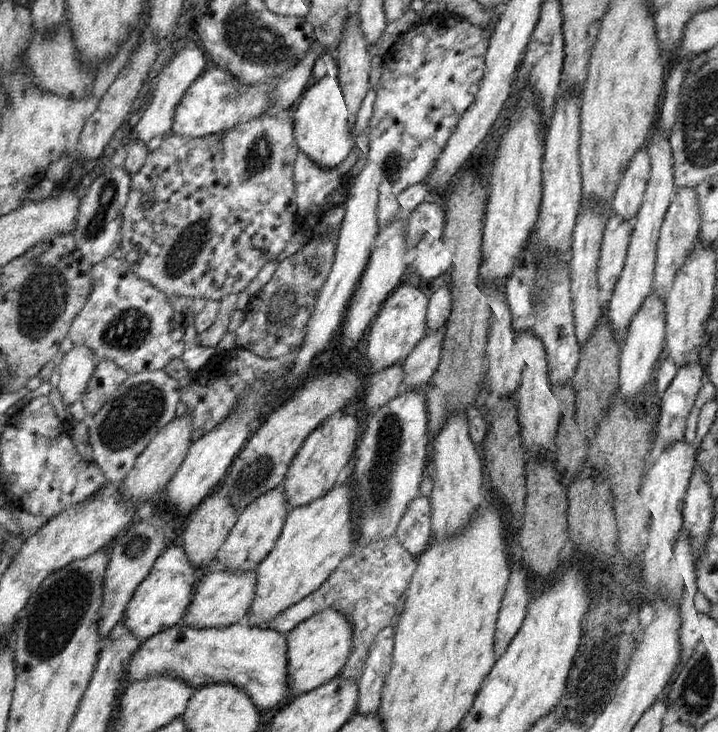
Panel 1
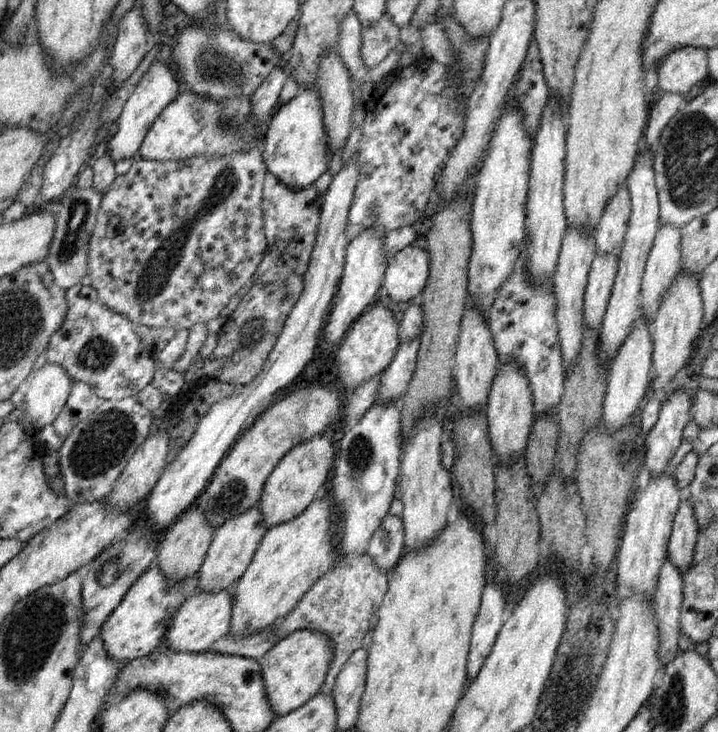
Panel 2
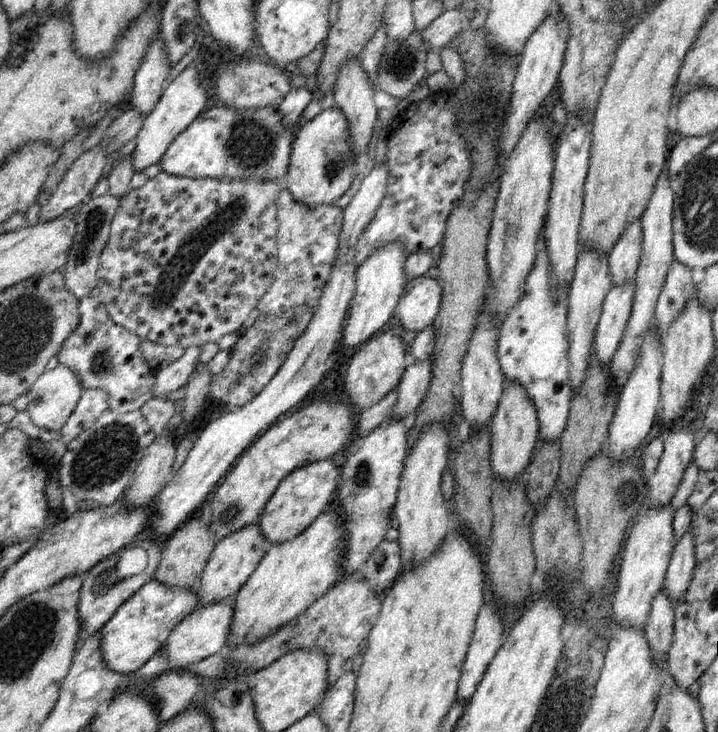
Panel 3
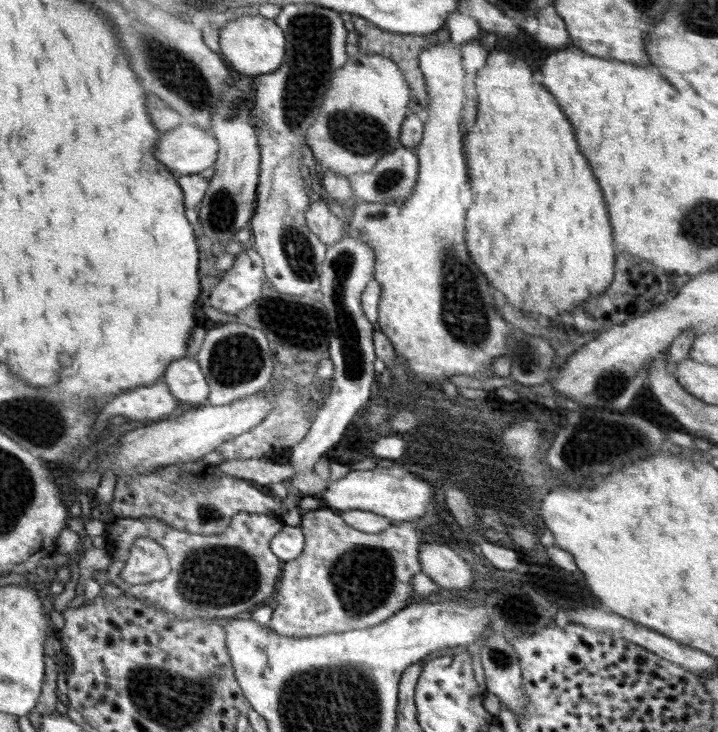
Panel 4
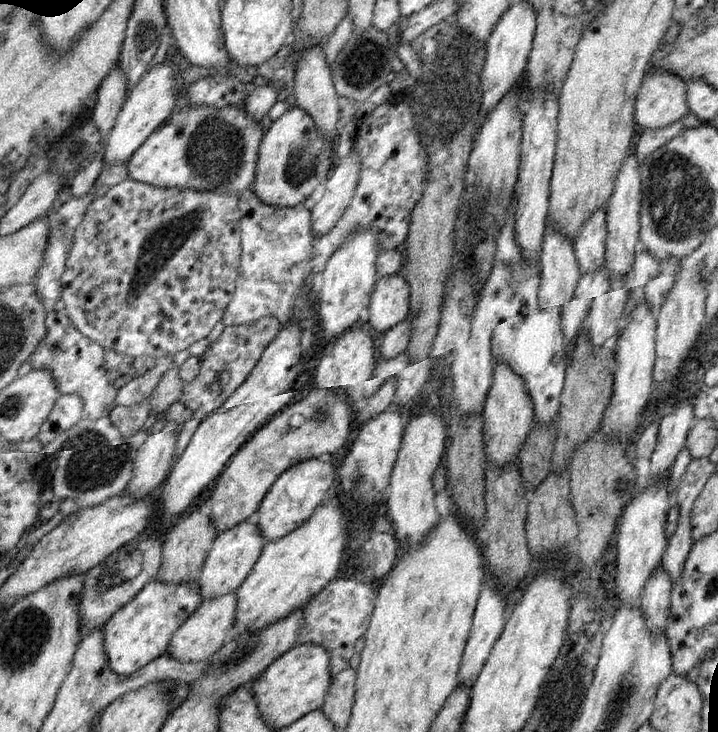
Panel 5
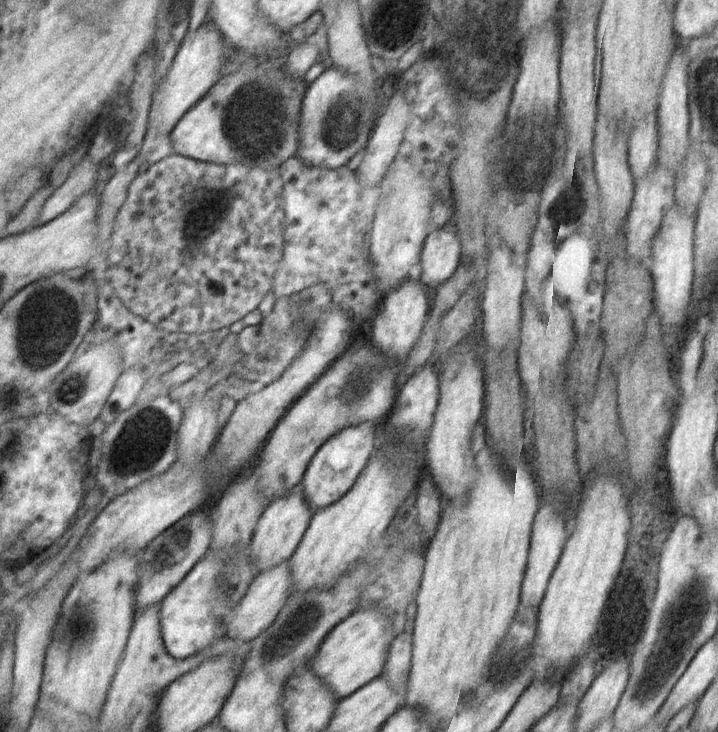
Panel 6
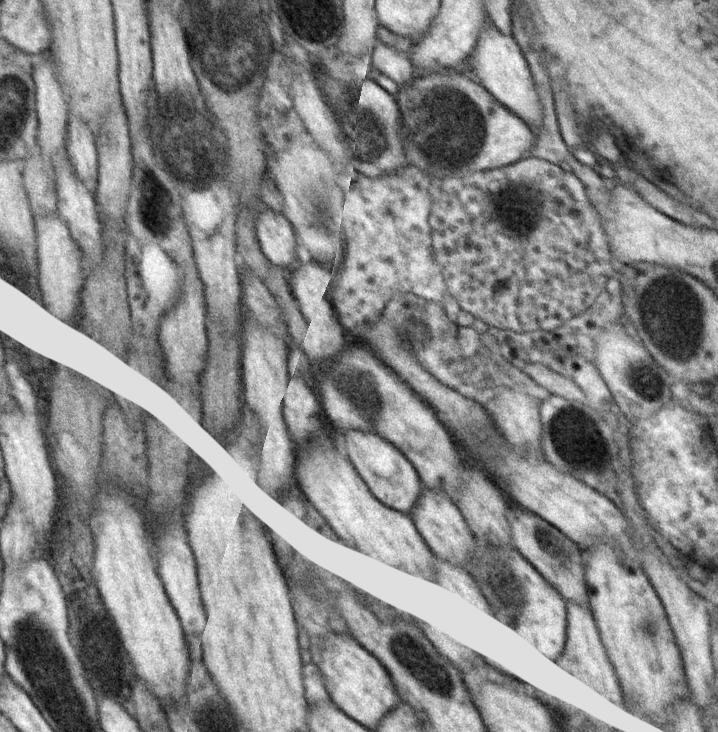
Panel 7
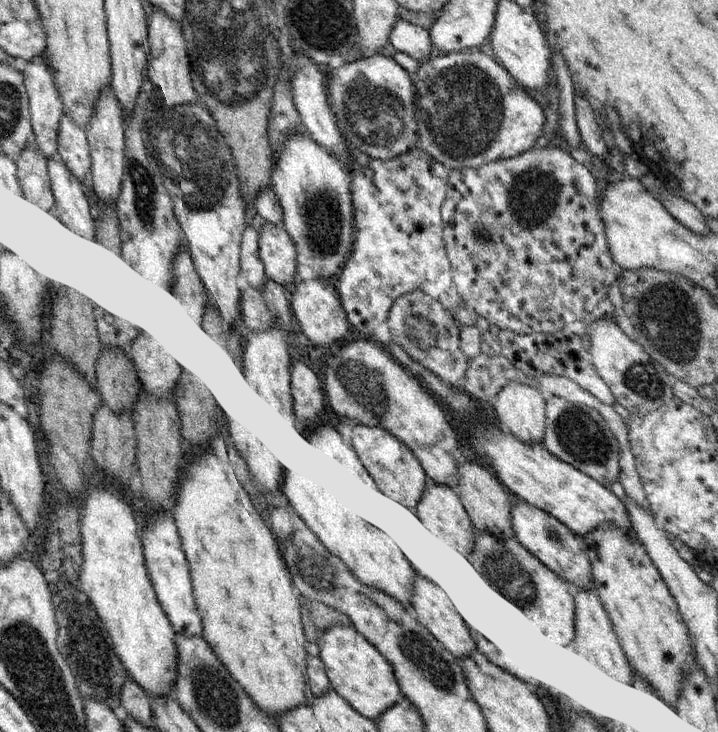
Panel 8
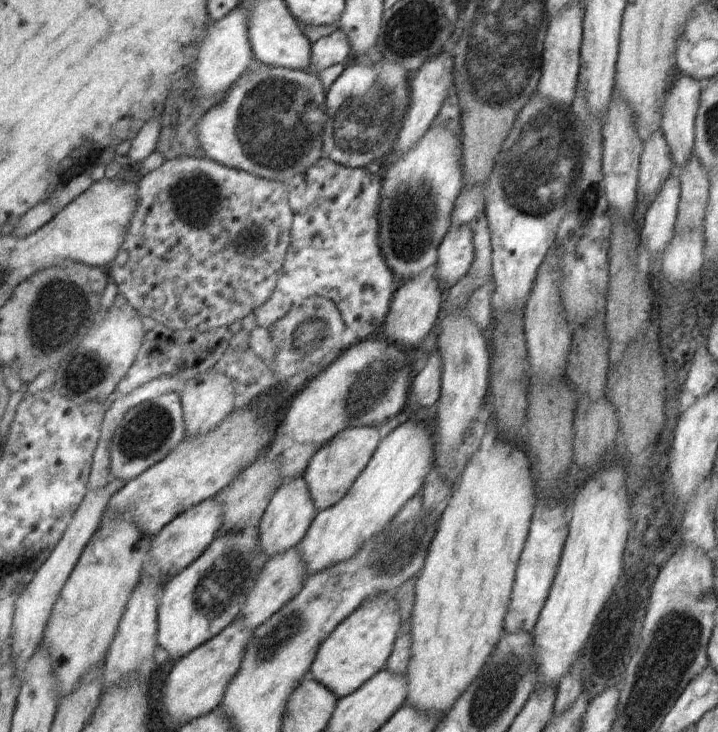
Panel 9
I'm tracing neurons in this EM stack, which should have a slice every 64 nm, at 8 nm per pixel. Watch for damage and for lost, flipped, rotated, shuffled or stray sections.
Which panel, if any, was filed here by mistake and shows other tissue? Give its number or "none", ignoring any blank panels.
4

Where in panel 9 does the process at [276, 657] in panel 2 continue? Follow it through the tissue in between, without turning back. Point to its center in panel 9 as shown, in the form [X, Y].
[361, 647]

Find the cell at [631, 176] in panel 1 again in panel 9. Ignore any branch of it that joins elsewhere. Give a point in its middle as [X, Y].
[656, 165]

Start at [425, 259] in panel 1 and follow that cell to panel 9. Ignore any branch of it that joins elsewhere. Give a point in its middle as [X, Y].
[456, 254]

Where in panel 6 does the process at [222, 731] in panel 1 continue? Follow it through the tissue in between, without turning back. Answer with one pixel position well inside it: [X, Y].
[254, 715]

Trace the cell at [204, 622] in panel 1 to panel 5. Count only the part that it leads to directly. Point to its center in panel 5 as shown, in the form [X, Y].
[199, 640]

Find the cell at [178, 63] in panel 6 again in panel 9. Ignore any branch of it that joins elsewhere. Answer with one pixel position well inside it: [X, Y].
[227, 53]

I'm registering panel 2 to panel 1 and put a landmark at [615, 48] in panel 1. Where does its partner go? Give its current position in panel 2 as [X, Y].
[598, 92]

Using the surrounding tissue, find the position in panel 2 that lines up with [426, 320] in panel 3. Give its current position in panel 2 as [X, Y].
[415, 290]

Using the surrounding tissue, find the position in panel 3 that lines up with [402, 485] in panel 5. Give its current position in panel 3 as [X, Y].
[408, 488]

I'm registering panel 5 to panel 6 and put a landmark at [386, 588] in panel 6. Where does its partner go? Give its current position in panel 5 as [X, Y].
[335, 621]

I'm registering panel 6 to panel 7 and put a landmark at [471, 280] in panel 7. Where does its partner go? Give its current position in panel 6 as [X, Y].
[245, 279]

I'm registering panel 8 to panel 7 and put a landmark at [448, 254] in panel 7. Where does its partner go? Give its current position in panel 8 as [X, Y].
[457, 249]

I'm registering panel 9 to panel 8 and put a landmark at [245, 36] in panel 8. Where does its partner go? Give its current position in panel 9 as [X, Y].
[485, 39]

